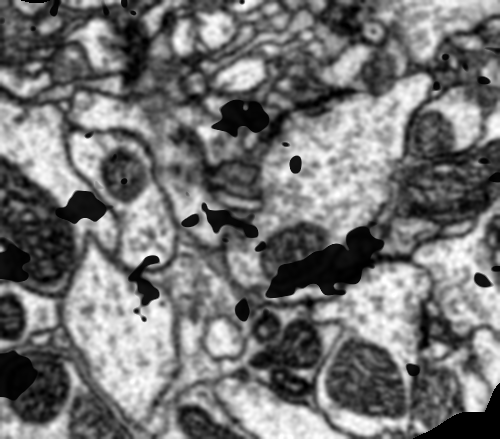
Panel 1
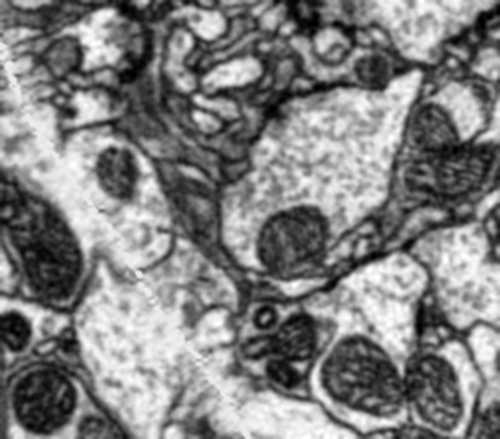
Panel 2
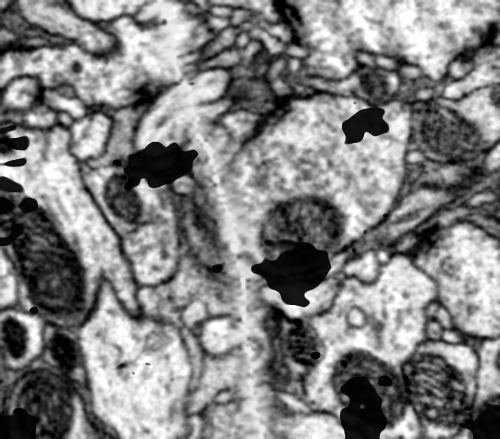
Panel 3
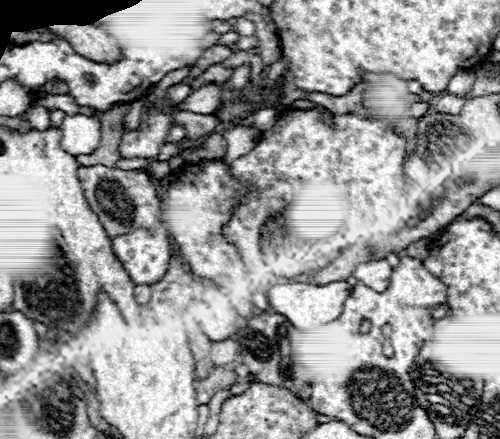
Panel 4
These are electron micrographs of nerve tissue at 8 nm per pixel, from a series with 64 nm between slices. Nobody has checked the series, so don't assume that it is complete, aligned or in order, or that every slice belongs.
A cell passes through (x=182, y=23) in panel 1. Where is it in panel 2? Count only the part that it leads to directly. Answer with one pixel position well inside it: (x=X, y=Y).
(x=176, y=77)

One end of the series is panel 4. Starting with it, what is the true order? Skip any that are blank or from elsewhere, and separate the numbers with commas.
4, 3, 2, 1

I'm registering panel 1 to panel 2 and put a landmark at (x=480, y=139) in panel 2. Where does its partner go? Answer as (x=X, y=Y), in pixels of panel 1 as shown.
(x=484, y=147)

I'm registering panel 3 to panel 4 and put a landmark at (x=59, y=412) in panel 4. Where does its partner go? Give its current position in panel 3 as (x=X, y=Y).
(x=55, y=423)

